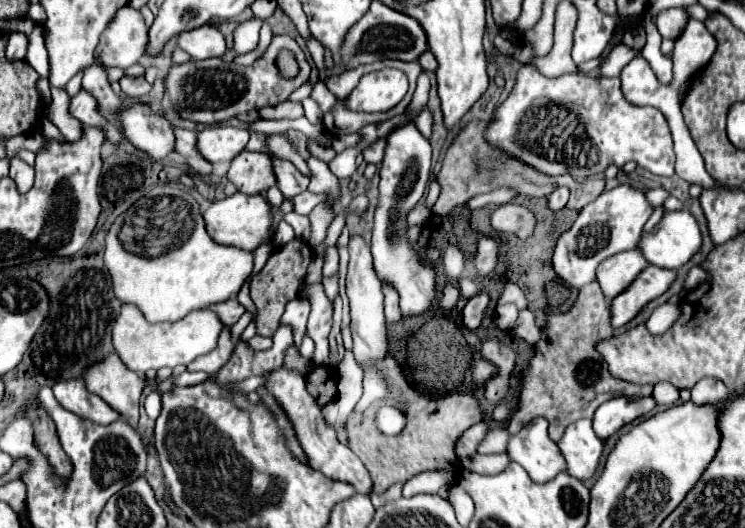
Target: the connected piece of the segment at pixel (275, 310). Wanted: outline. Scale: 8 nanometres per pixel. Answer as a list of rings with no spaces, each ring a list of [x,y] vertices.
[[[292,239],[286,245],[274,249],[274,253],[270,255],[268,263],[264,265],[264,269],[252,279],[250,283],[250,297],[256,305],[256,333],[262,337],[272,337],[274,331],[280,325],[280,315],[284,313],[284,305],[290,299],[298,297],[298,287],[304,283],[306,277],[306,269],[312,261],[312,249],[308,243],[304,243],[302,239]]]

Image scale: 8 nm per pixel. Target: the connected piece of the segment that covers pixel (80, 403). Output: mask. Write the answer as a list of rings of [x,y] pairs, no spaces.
[[[70,379],[70,381],[64,381],[64,383],[56,383],[52,387],[52,391],[54,391],[56,401],[64,409],[68,409],[68,411],[72,411],[72,413],[76,413],[84,419],[96,421],[100,425],[108,425],[108,423],[112,423],[114,419],[120,417],[98,395],[88,393],[82,379]]]

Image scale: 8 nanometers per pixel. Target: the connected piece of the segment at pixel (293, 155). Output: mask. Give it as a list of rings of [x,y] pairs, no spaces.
[[[272,135],[272,137],[268,139],[268,147],[270,147],[270,151],[272,151],[272,157],[292,161],[302,175],[310,177],[310,169],[308,169],[308,165],[306,165],[306,159],[296,153],[294,145],[286,139],[286,135]]]

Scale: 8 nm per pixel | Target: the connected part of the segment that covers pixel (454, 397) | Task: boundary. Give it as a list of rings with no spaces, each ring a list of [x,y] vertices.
[[[392,357],[384,359],[384,363],[380,363],[380,367],[384,367],[384,375],[388,375],[388,383],[392,383],[392,387],[396,387],[396,391],[400,391],[400,395],[404,395],[404,401],[406,401],[404,429],[392,437],[382,435],[376,429],[376,419],[374,419],[376,411],[384,405],[394,405],[392,399],[384,399],[384,403],[372,403],[372,407],[368,407],[366,411],[362,411],[362,413],[354,411],[346,419],[348,447],[368,467],[368,471],[374,479],[374,491],[378,495],[382,495],[390,485],[394,485],[398,481],[408,481],[416,473],[422,473],[422,471],[450,471],[450,473],[458,475],[460,465],[458,465],[458,457],[454,453],[454,445],[468,427],[482,421],[482,411],[480,411],[478,401],[466,393],[452,393],[442,399],[432,399],[428,395],[414,391],[412,385],[406,381],[402,367]]]

